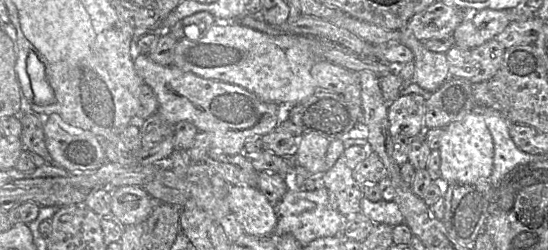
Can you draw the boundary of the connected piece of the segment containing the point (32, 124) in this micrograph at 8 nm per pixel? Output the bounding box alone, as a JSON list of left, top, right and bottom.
[19,113,55,164]

